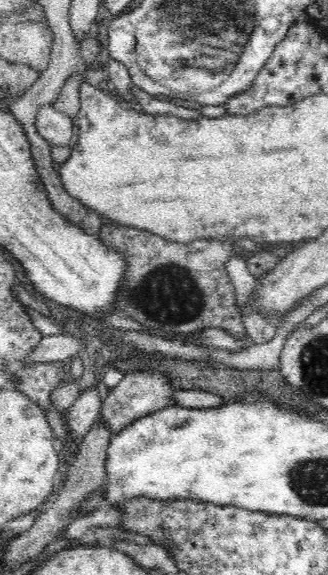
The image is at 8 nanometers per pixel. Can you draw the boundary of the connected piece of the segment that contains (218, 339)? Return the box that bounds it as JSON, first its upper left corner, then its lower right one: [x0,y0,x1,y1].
[174,328,255,354]

